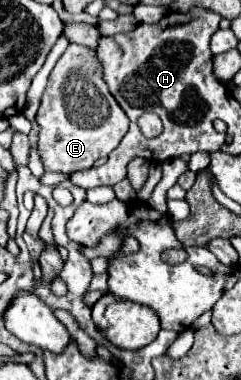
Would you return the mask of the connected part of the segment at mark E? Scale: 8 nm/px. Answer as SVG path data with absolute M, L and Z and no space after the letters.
M71 43L51 71L39 111L37 151L45 171L73 175L91 169L99 157L107 157L125 137L129 127L127 115L121 111L107 83L103 81L101 63L93 49Z

